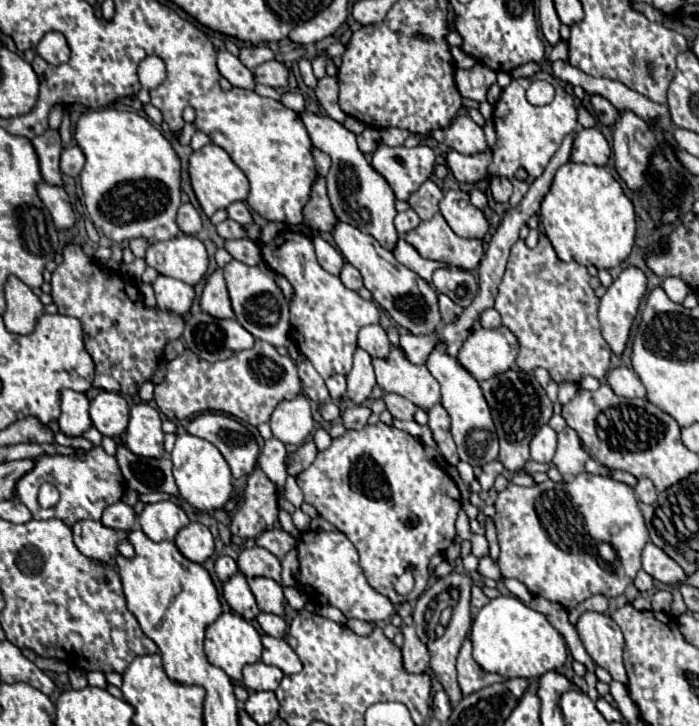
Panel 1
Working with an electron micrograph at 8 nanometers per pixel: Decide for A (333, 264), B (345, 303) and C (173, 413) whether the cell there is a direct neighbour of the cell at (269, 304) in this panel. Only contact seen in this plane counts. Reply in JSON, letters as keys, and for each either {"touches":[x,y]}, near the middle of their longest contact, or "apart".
{"A":"apart","B":{"touches":[289,322]},"C":{"touches":[268,342]}}

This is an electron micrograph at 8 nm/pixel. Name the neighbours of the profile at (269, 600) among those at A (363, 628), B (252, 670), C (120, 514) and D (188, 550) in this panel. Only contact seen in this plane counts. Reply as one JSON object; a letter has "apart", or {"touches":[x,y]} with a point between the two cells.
{"A":"apart","B":"apart","C":"apart","D":"apart"}

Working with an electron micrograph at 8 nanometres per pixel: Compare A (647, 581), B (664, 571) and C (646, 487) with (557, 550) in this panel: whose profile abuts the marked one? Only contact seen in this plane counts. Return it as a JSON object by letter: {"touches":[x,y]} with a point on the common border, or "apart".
{"A":{"touches":[636,575]},"B":{"touches":[641,554]},"C":{"touches":[635,494]}}

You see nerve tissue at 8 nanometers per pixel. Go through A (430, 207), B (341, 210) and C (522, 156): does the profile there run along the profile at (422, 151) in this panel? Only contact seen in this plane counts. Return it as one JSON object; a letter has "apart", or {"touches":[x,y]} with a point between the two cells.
{"A":{"touches":[418,189]},"B":{"touches":[385,179]},"C":"apart"}

